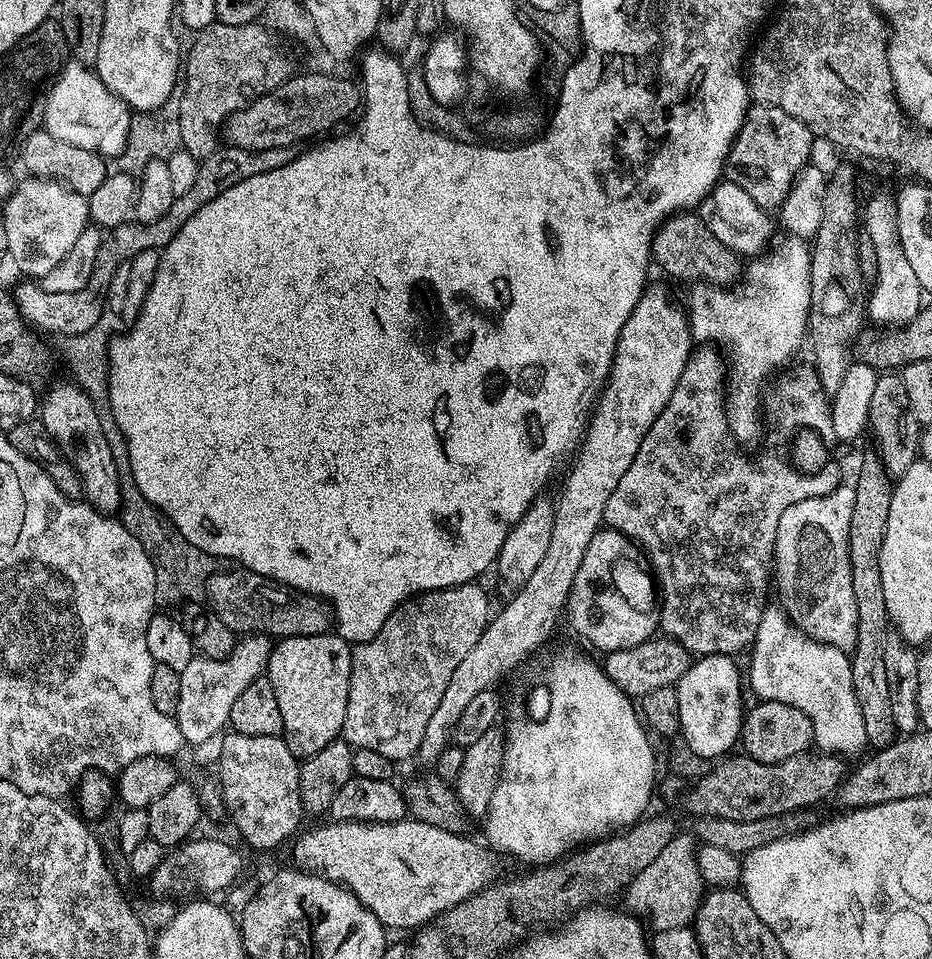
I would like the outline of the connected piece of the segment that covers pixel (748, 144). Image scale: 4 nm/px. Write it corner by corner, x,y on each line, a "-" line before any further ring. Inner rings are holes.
753,103
730,146
723,175
730,182
742,186
758,206
766,210
775,209
792,189
796,175
813,159
812,143
812,132
798,122
798,118
790,118
790,114
778,106

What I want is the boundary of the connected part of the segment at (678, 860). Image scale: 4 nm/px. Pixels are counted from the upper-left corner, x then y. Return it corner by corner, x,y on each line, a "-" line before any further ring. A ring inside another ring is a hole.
690,835
673,836
670,842
666,842
662,854
658,854
658,858
654,858
654,862
650,862
650,866
646,866
642,874
638,874
638,878
629,882
626,889
627,911
646,922
653,933
687,928
695,921
700,901
704,899
706,891
696,861
697,847
697,841

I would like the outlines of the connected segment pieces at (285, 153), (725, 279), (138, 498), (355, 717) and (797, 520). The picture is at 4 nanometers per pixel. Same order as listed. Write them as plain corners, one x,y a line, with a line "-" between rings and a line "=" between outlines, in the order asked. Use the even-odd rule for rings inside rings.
218,146
198,166
198,178
194,178
194,186
186,190
186,194
176,197
170,210
158,222
138,224
125,222
111,229
101,239
98,258
94,258
94,270
90,274
88,284
77,292
46,292
37,291
32,300
31,323
41,328
39,331
53,332
56,336
84,336
103,316
106,316
108,287
114,274
120,267
127,265
142,250
150,248
163,249
186,226
206,202
218,198
230,186
238,186
238,182
246,182
246,178
254,178
254,174
266,174
270,170
278,170
278,166
286,166
293,158
292,148
275,148
274,150
242,150
231,146
=
695,211
673,212
652,239
651,259
672,276
687,282
707,282
721,286
732,286
741,279
742,260
737,253
726,247
706,226
706,222
=
124,470
120,474
121,504
118,511
118,519
121,524
142,542
142,550
150,558
154,566
154,582
156,583
156,595
161,601
168,604
183,605
185,602
196,602
205,595
208,580
218,571
217,557
198,550
186,538
182,538
180,531
164,516
159,508
155,508
151,502
138,490
138,486
132,481
131,472
=
473,582
421,592
419,596
398,605
390,618
386,618
382,630
370,638
370,642
353,647
350,694
342,733
343,739
353,749
374,750
377,754
386,754
386,758
394,762
401,762
407,756
415,757
419,753
422,734
426,734
426,722
430,722
430,714
438,710
438,702
442,702
442,694
446,694
446,685
454,670
458,670
458,662
462,662
462,658
474,650
474,642
482,638
488,626
488,596
478,585
=
841,483
840,487
825,496
814,496
799,500
782,510
776,531
774,553
774,592
780,595
779,607
783,608
792,623
810,638
835,648
850,650
854,646
858,630
858,610
854,606
854,585
850,582
850,514
854,510
855,487

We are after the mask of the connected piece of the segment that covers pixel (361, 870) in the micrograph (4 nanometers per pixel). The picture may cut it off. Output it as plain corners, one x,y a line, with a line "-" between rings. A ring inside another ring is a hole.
411,818
386,824
327,823
321,828
310,829
305,836
295,837
297,840
292,848
292,860
296,864
293,865
300,870
323,874
335,884
344,885
387,929
419,929
495,881
495,855
487,847
480,847
461,833
442,830
441,827

